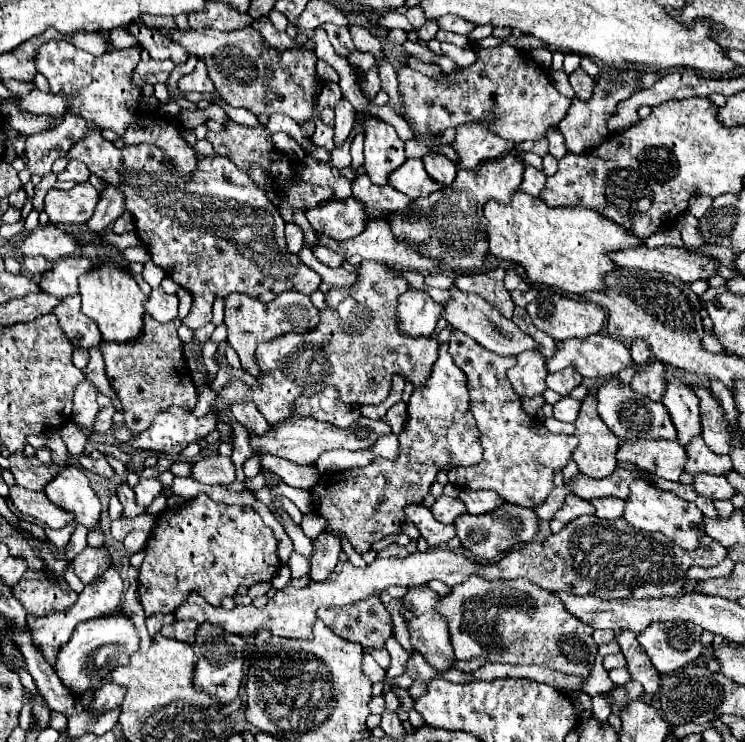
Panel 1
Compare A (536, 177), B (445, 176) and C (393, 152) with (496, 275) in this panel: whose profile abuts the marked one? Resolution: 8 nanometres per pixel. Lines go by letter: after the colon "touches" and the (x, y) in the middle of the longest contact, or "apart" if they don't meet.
A: apart
B: apart
C: apart

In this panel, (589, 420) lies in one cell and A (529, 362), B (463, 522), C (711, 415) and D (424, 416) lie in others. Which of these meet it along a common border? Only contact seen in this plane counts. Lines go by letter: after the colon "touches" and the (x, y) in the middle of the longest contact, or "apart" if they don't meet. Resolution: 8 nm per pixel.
A: apart
B: apart
C: apart
D: apart

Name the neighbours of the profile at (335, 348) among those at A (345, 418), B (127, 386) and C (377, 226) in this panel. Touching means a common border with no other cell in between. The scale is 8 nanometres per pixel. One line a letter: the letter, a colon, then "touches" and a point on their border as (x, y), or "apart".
A: touches (320, 391)
B: touches (159, 413)
C: touches (381, 262)

